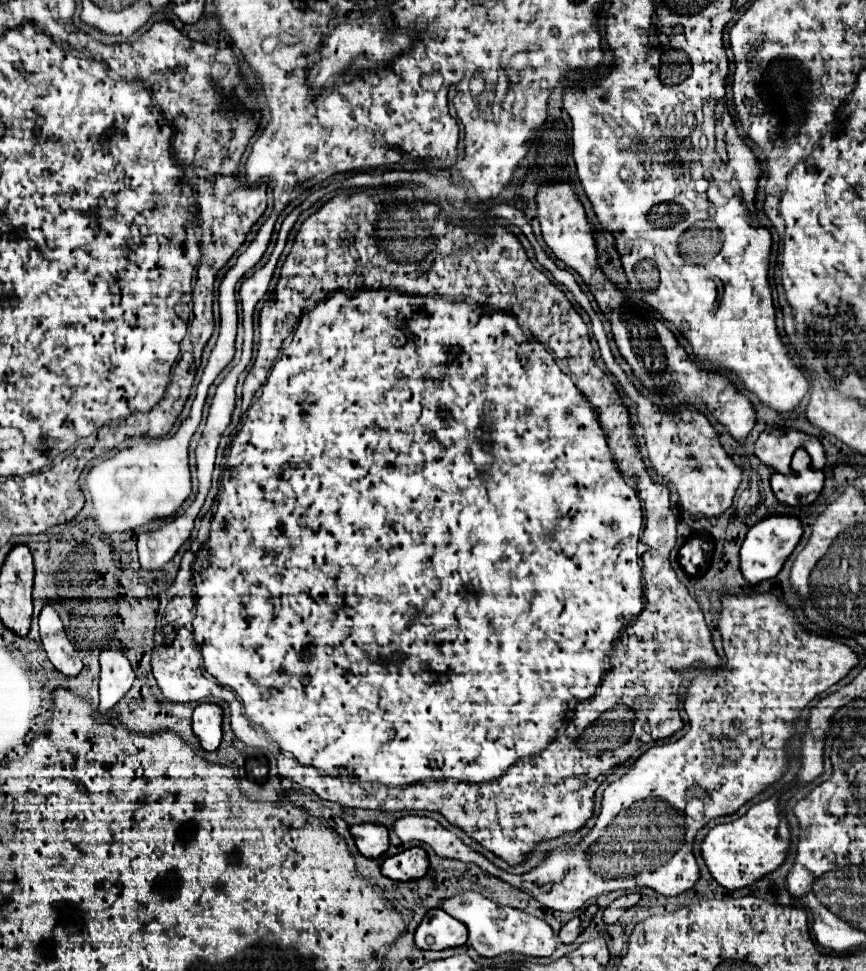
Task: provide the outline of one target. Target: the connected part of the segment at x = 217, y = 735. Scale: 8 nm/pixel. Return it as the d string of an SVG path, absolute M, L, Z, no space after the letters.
M216 704L196 706L192 730L204 750L216 750L222 740L222 708Z

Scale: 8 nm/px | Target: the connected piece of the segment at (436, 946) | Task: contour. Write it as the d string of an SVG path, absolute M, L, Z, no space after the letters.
M434 908L434 912L426 914L426 920L420 922L416 928L416 946L418 948L430 948L430 950L442 950L450 946L462 946L468 940L466 926L450 914L442 912L442 908Z

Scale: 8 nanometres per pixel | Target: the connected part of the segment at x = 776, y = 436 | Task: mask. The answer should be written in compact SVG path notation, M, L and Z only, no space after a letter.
M770 428L764 430L756 444L754 444L754 456L766 464L768 468L772 468L774 472L780 474L790 474L790 460L796 448L806 448L806 452L812 458L812 468L814 470L822 470L826 464L826 456L822 450L822 444L818 438L796 432L796 430L780 430L780 428Z

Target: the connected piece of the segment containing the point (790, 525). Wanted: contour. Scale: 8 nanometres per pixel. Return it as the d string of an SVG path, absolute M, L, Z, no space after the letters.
M770 516L766 520L760 520L758 524L754 524L750 528L750 532L746 534L746 540L740 548L740 572L742 572L744 580L750 586L756 586L764 580L776 578L784 560L796 548L800 536L802 536L802 524L794 516L790 516L790 518L788 516Z

